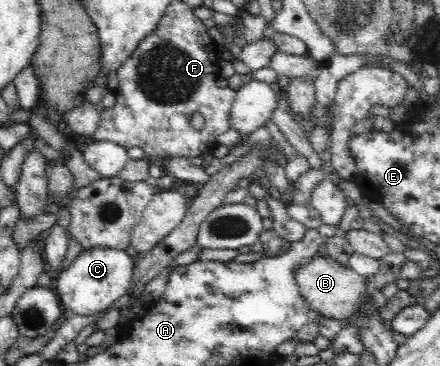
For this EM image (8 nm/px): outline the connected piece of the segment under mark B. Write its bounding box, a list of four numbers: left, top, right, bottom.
[295,256,368,324]

